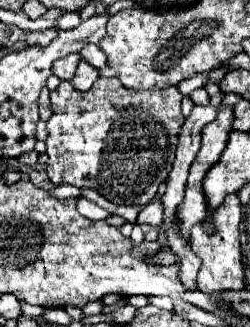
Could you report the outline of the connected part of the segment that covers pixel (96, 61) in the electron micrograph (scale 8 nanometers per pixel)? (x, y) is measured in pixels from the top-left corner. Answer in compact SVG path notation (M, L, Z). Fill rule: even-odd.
M95 44L85 46L79 54L81 54L81 60L85 60L93 68L103 68L103 64L105 64L105 56L103 56L103 52L99 52L99 48Z

